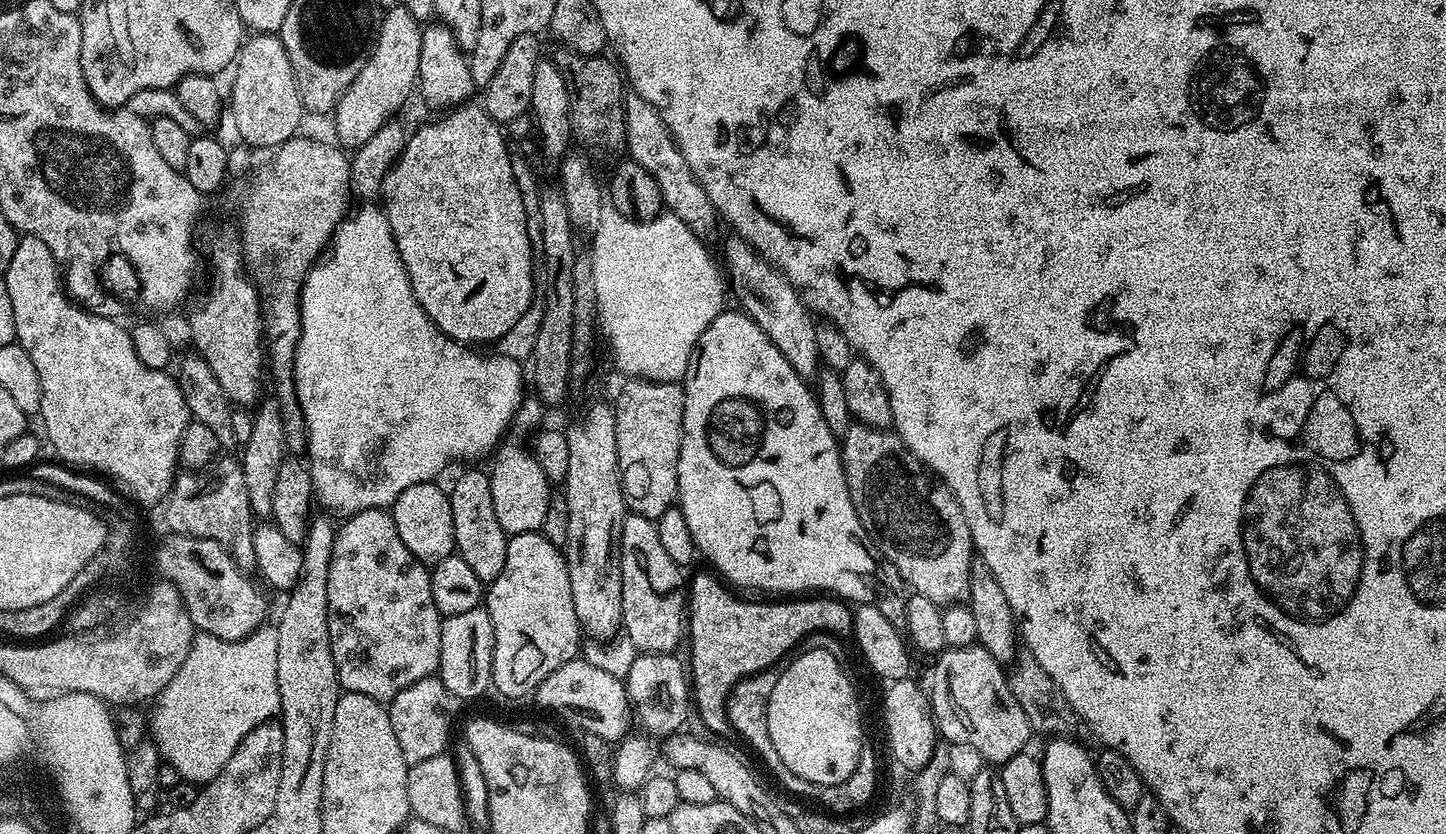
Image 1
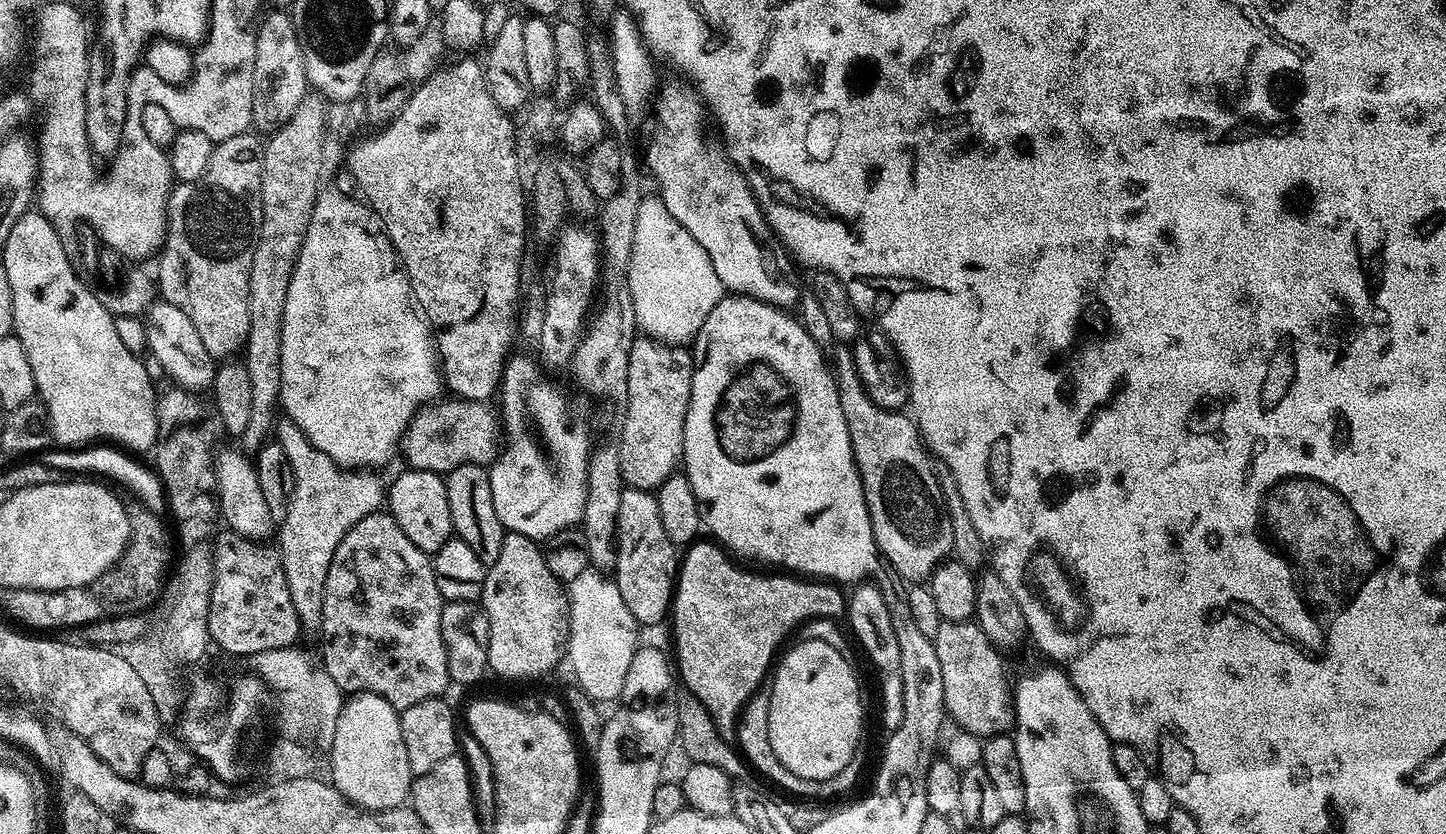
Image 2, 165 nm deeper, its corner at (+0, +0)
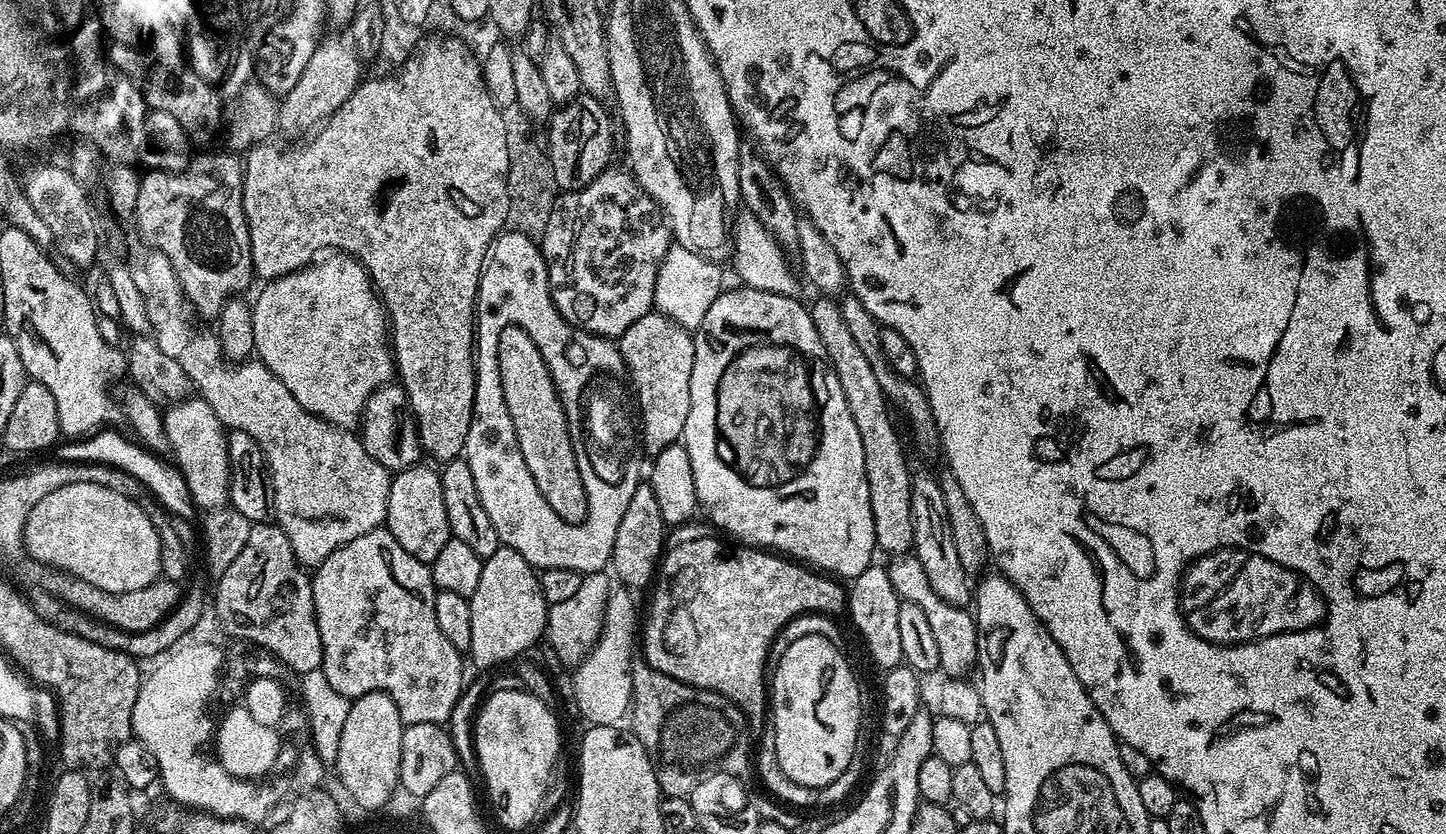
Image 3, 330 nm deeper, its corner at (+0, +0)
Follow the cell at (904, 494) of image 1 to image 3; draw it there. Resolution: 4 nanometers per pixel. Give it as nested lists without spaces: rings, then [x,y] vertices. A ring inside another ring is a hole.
[[[823,294],[815,297],[817,300],[810,304],[814,330],[818,330],[818,338],[822,338],[822,346],[832,363],[832,369],[838,374],[838,382],[842,382],[842,394],[846,394],[846,406],[850,406],[850,414],[854,418],[854,426],[858,426],[858,434],[862,434],[862,450],[866,458],[866,478],[870,486],[870,506],[874,518],[874,534],[876,547],[882,553],[889,552],[889,557],[906,556],[913,551],[915,538],[914,526],[911,518],[911,482],[910,469],[904,461],[904,448],[900,445],[900,436],[892,425],[892,416],[888,413],[889,401],[878,386],[874,373],[867,362],[861,347],[850,334],[850,329],[843,318],[841,305],[833,297]]]

